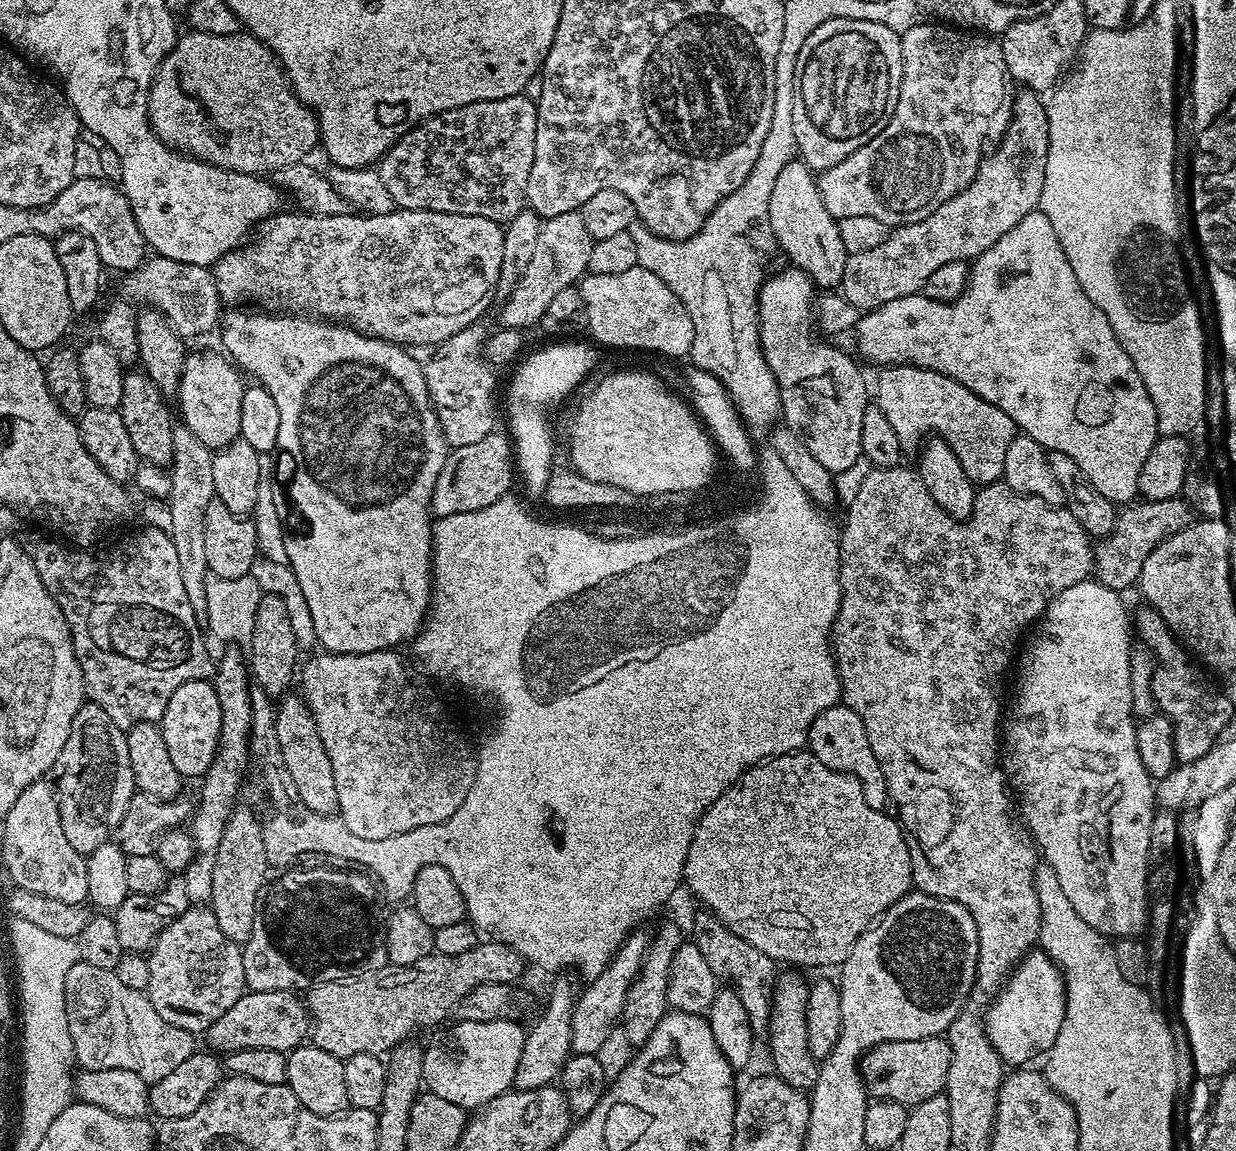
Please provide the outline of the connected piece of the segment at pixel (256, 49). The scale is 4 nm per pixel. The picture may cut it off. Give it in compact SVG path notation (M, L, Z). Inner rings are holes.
M191 30L185 33L185 36L183 33L177 39L176 45L165 54L162 63L156 67L156 75L152 77L152 89L148 92L148 123L152 125L154 134L163 144L186 156L193 156L204 164L213 164L231 172L241 172L251 176L273 174L283 167L307 161L310 157L308 155L314 150L317 151L320 142L320 123L316 121L316 113L294 95L292 85L288 83L284 68L280 65L280 59L259 38L244 30L234 34L202 34Z

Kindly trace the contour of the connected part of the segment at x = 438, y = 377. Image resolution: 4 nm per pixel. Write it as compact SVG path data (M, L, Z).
M477 322L466 326L457 336L435 345L432 357L423 361L424 377L432 407L440 419L440 428L452 448L471 446L486 438L486 434L497 431L498 392L493 365L486 359L486 341L489 329Z

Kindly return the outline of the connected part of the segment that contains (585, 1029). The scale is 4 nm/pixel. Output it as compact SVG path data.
M633 930L624 939L616 957L587 985L581 996L575 997L576 1005L570 1018L570 1042L575 1054L597 1055L600 1047L608 1040L612 1027L617 1027L618 1021L624 1015L624 1002L634 978L640 972L644 956L648 953L650 943L649 933Z

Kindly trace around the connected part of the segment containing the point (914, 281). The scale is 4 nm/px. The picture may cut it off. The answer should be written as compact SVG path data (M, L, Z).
M1021 87L1019 91L1015 93L1012 102L1012 117L1008 122L1008 129L995 147L981 160L978 170L963 190L941 199L931 211L913 220L912 223L893 227L885 235L884 240L878 242L878 246L874 246L872 250L862 250L849 255L838 289L846 302L850 302L851 306L865 313L873 312L878 306L892 302L894 298L915 296L923 289L930 274L938 270L938 266L944 266L946 262L975 260L977 256L990 250L990 246L998 238L1002 238L1006 230L1012 230L1018 222L1022 222L1026 214L1037 211L1048 153L1048 119L1044 109L1045 101L1037 93L1026 87Z

